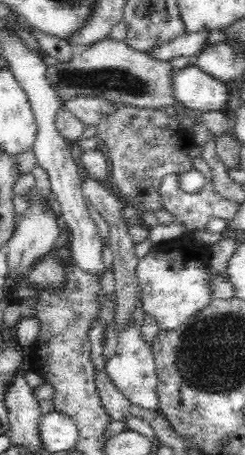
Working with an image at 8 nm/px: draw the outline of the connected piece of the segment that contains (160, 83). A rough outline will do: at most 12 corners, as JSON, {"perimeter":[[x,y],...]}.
{"perimeter":[[105,37],[46,66],[64,104],[105,98],[174,108],[196,145],[211,138],[199,111],[175,101],[167,61]]}

